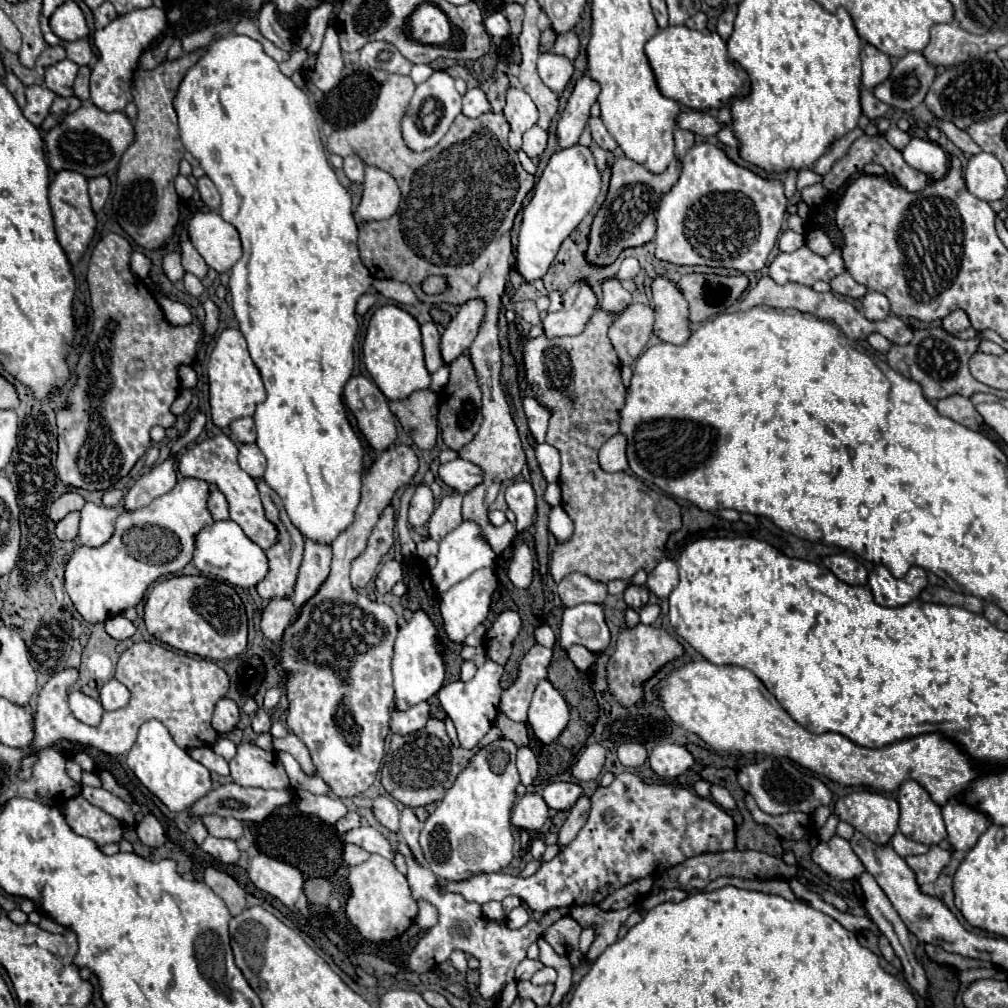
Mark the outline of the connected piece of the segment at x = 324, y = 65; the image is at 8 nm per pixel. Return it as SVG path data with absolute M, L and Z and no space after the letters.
M328 27L316 57L316 65L312 67L312 83L320 91L328 93L330 89L338 85L342 77L342 69L344 69L344 61L342 61L342 51L338 45L338 33L334 27Z

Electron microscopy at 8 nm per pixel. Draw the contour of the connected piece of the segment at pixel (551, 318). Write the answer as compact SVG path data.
M586 283L572 285L564 297L564 307L556 313L548 313L542 319L544 335L548 339L578 335L596 311L596 297Z

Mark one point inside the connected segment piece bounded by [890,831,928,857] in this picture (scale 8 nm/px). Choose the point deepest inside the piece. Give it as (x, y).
(902, 845)

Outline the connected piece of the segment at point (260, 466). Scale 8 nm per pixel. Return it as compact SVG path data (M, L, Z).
M248 443L248 445L242 445L240 447L240 453L238 453L238 463L240 467L254 479L260 479L264 475L264 469L266 469L266 457L262 455L262 451L258 449L256 443Z

